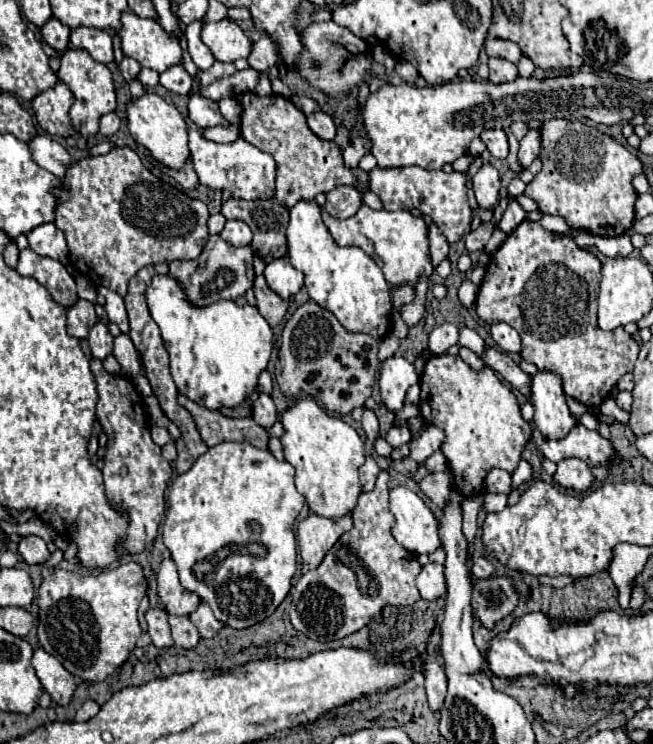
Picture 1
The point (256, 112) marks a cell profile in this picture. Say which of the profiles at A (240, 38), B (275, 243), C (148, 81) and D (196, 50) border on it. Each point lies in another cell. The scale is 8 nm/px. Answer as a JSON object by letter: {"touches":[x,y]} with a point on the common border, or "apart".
{"A":"apart","B":{"touches":[281,203]},"C":"apart","D":"apart"}

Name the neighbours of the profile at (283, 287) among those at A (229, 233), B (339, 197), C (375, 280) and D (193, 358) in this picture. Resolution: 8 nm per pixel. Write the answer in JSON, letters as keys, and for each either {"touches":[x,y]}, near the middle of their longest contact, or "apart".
{"A":"apart","B":"apart","C":{"touches":[296,269]},"D":"apart"}

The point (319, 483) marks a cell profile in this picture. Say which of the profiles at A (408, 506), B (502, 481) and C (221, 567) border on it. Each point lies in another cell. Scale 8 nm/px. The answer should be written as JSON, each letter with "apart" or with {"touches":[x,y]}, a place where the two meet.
{"A":"apart","B":"apart","C":{"touches":[294,480]}}

